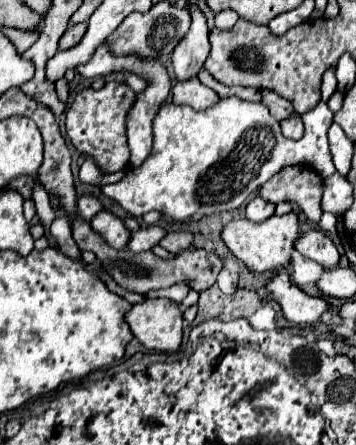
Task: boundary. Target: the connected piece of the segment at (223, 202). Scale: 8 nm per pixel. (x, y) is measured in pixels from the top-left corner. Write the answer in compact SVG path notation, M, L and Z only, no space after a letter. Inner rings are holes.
M231 96L221 98L217 106L201 112L189 106L163 104L153 120L151 154L121 182L103 186L101 192L117 200L119 206L135 218L157 210L181 222L193 216L237 210L261 182L267 182L285 166L307 162L323 178L335 174L337 168L327 144L327 128L333 122L333 112L319 100L317 108L301 117L304 135L295 142L281 134L279 122L261 102Z

